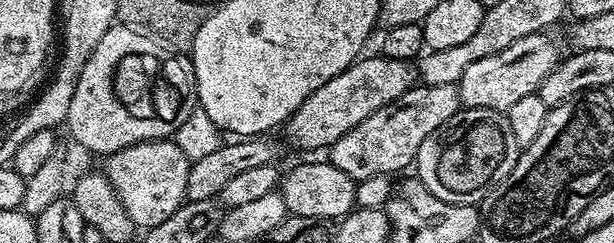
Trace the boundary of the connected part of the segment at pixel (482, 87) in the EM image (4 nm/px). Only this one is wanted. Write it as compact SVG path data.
M536 32L527 38L519 38L519 42L511 42L507 50L499 50L499 54L491 54L491 58L479 58L479 62L467 66L467 70L463 70L463 78L456 83L457 93L466 108L490 108L508 113L519 98L527 98L527 94L537 92L543 78L547 78L562 59L563 52L557 49L549 34Z

